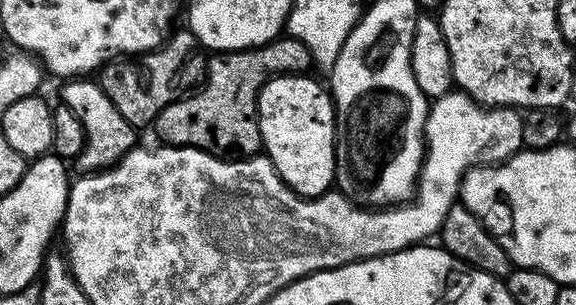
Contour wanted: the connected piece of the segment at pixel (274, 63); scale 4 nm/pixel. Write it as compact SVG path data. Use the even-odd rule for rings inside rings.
M279 36L274 41L260 47L247 50L232 50L226 53L215 53L206 64L206 80L193 94L187 94L178 102L168 104L154 117L152 130L158 133L157 141L168 146L191 146L197 150L207 150L209 154L219 156L233 155L238 142L252 138L252 127L258 116L258 94L269 78L279 74L306 74L311 69L310 53L300 40L289 36Z

